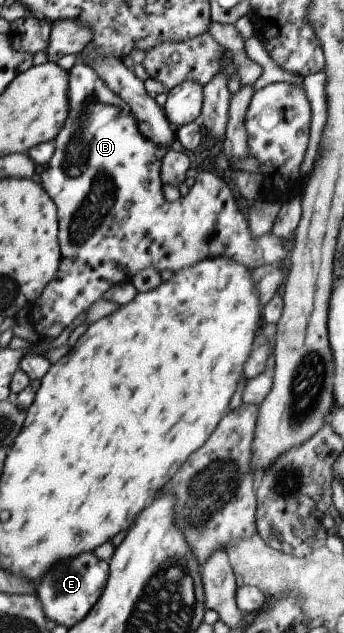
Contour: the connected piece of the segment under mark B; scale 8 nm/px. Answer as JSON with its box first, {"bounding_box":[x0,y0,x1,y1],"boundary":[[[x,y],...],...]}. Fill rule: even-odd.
{"bounding_box":[29,62,292,339],"boundary":[[[76,62],[67,72],[68,116],[52,140],[54,151],[40,173],[40,185],[56,210],[60,250],[57,275],[29,308],[30,326],[40,339],[56,338],[109,288],[130,282],[134,274],[144,268],[152,268],[157,273],[162,270],[174,273],[184,266],[216,256],[240,262],[252,270],[264,264],[287,261],[292,240],[282,240],[271,231],[251,238],[248,222],[239,212],[230,188],[212,172],[202,173],[186,196],[172,203],[166,202],[158,176],[161,160],[168,148],[155,144],[138,131],[128,106],[104,86],[88,66]]]}

